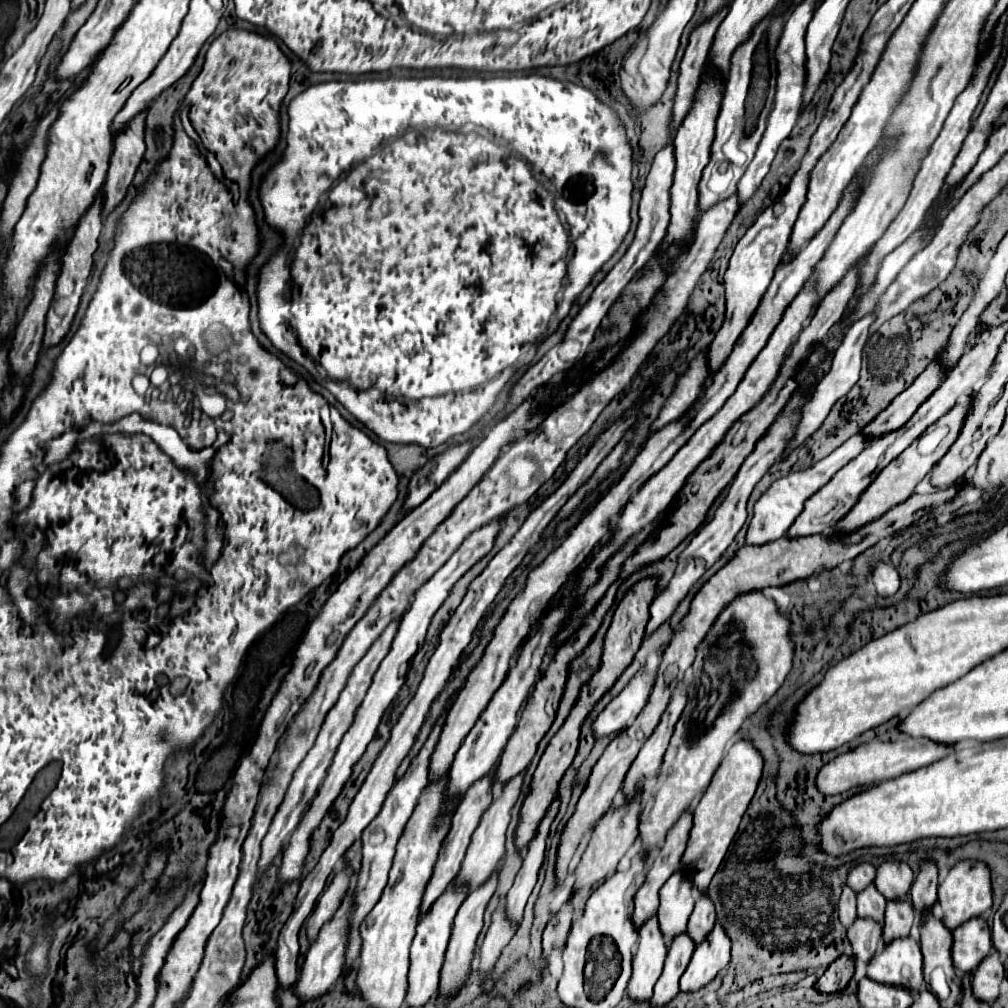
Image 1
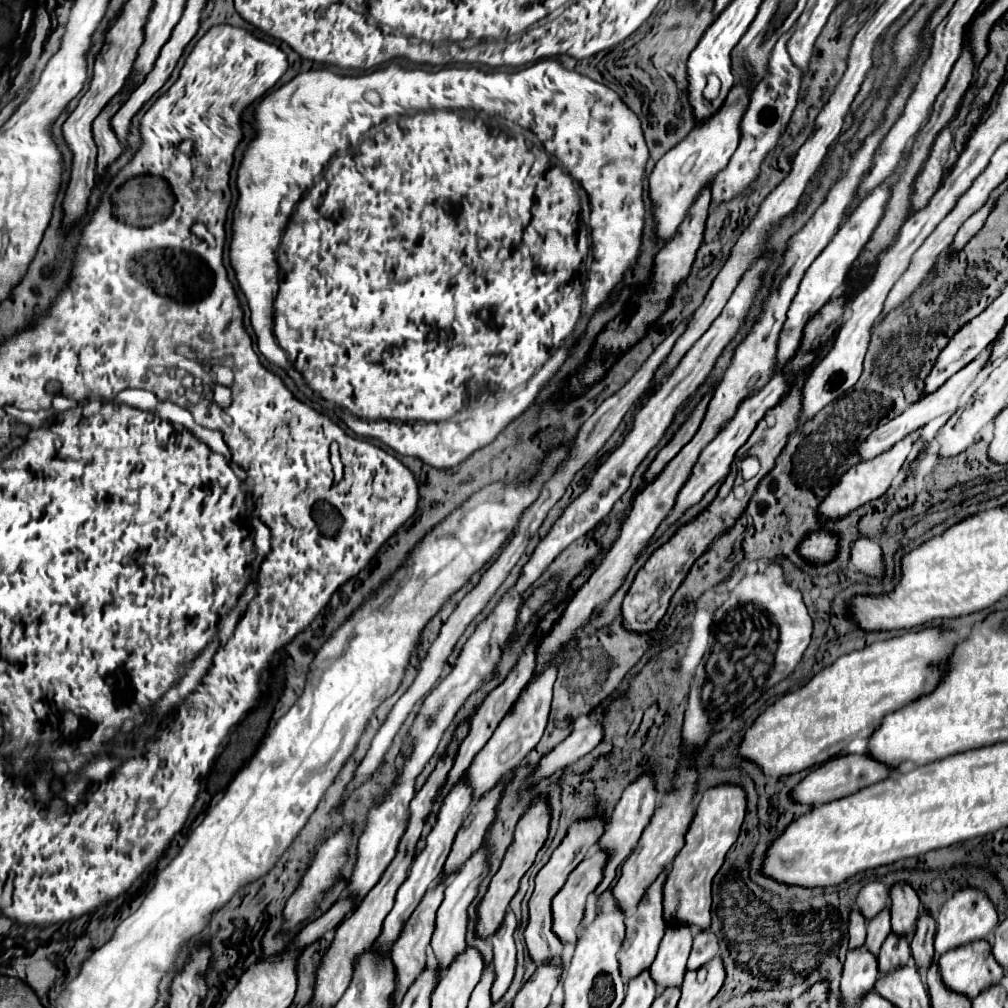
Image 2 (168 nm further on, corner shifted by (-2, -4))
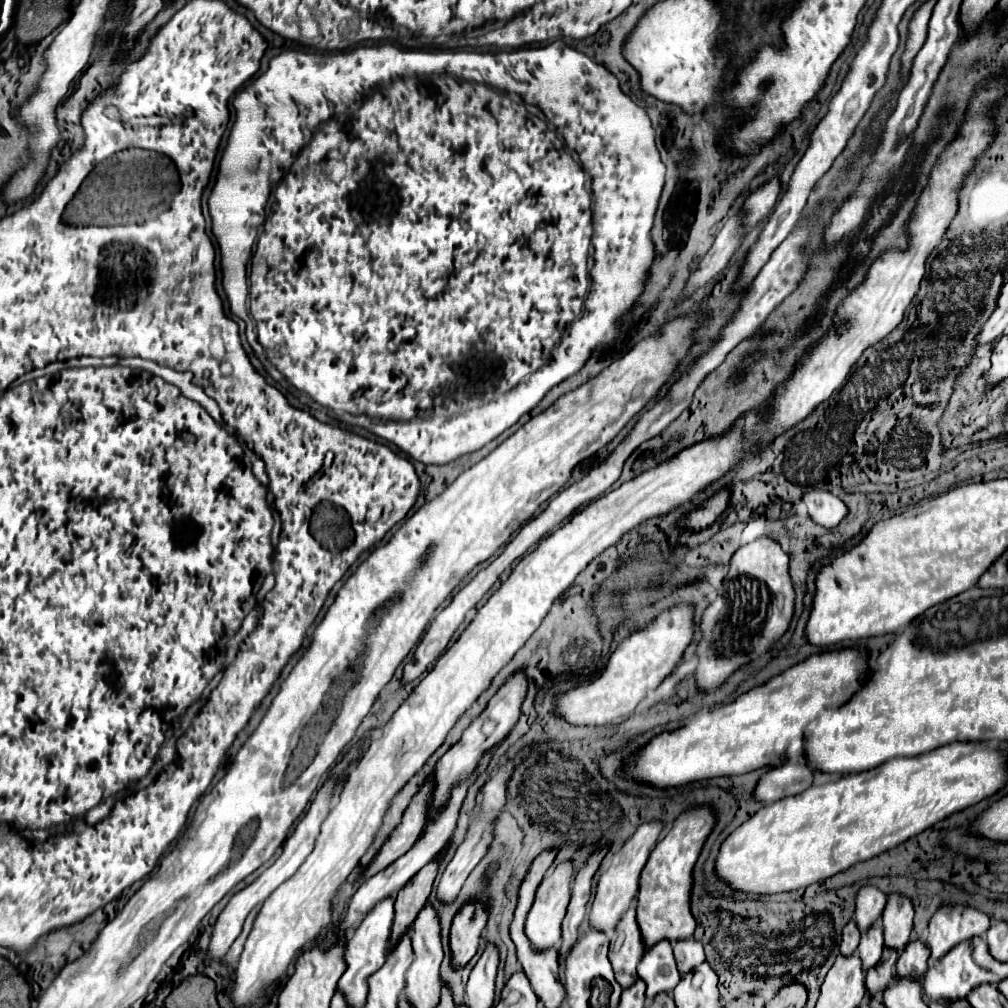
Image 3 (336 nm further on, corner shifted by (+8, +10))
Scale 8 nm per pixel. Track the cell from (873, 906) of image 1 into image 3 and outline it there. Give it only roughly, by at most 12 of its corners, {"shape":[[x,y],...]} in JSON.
{"shape":[[882,924],[860,938],[858,956],[864,972],[880,962],[884,950]]}

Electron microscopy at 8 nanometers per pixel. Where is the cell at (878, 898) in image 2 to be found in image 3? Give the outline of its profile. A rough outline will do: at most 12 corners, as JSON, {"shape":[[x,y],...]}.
{"shape":[[864,886],[856,898],[854,918],[866,932],[882,916],[886,896]]}

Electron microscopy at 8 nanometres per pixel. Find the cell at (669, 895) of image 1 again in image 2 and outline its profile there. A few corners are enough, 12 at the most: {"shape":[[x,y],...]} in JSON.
{"shape":[[668,926],[650,974],[660,988],[682,984],[690,926]]}

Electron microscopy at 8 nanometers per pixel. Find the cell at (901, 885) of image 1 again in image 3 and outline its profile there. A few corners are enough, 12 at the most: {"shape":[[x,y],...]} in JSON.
{"shape":[[890,894],[882,916],[884,940],[898,952],[912,936],[912,902]]}

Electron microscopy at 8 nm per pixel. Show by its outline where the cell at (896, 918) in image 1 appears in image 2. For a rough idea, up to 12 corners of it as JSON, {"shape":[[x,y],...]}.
{"shape":[[890,932],[884,940],[880,972],[900,968],[910,958],[906,936]]}

